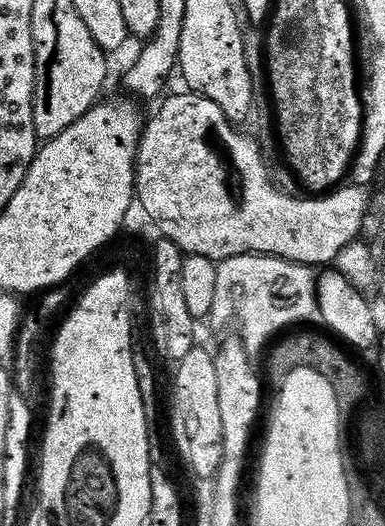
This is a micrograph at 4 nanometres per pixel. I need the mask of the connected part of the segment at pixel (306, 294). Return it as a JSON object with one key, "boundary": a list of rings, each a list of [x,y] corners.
{"boundary":[[[237,255],[221,260],[216,273],[216,301],[212,301],[209,322],[218,327],[235,323],[247,351],[265,352],[277,331],[285,332],[290,329],[285,327],[315,316],[317,278],[313,268],[278,259],[275,255]]]}

